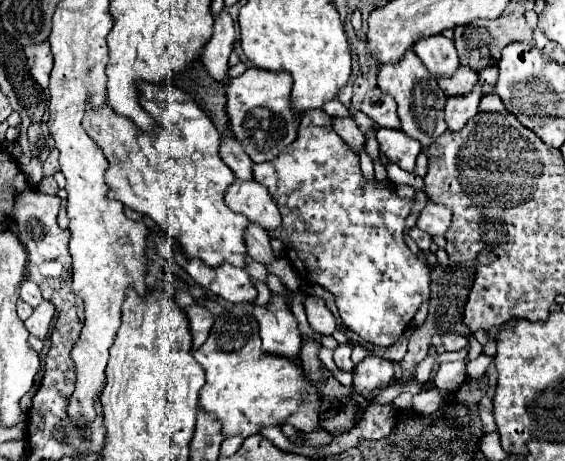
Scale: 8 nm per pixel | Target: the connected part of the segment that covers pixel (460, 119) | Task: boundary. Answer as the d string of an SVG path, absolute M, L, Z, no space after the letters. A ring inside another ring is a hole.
M478 84L478 90L474 94L466 94L462 98L448 98L446 102L446 124L450 132L462 130L468 120L472 120L478 112L478 104L482 98L482 88Z

